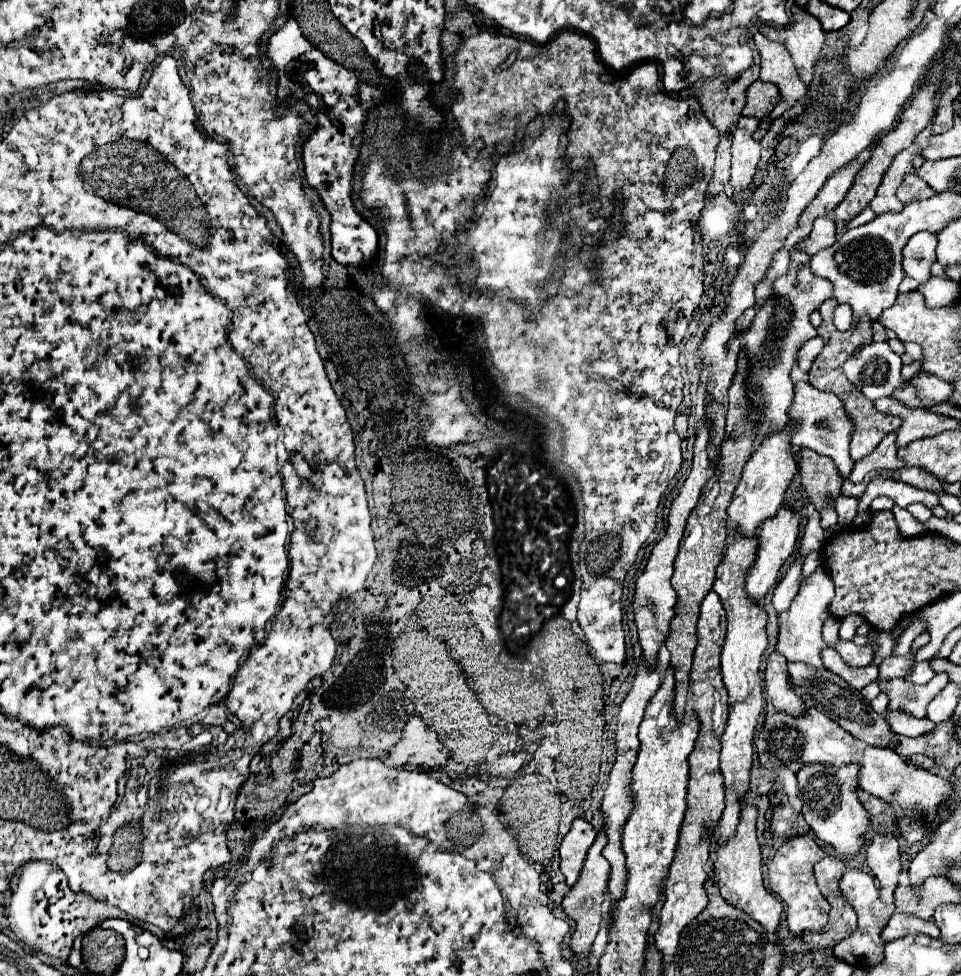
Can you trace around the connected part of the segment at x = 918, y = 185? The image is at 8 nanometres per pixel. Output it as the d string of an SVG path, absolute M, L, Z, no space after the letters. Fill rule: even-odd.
M907 176L907 180L899 188L899 200L903 204L913 202L913 200L931 198L933 194L935 194L935 190L925 180L921 180L919 176Z

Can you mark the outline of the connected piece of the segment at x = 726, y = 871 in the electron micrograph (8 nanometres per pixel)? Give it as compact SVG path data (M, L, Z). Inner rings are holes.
M743 798L743 808L741 808L741 816L739 816L739 826L737 832L733 834L733 838L719 846L715 844L713 848L713 880L717 882L721 896L735 908L747 912L753 920L757 920L767 932L775 932L779 926L779 916L783 912L781 902L769 894L763 886L763 872L761 872L761 848L757 842L757 834L755 834L755 820L757 820L757 808L751 806L745 798Z

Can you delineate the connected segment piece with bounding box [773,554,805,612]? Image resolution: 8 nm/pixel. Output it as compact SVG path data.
M799 554L785 572L785 576L779 580L779 584L773 590L773 606L777 612L783 612L783 602L791 602L793 596L797 596L801 586L801 574L803 574L803 560Z

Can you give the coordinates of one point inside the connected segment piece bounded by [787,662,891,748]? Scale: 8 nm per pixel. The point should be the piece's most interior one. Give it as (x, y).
(821, 688)

